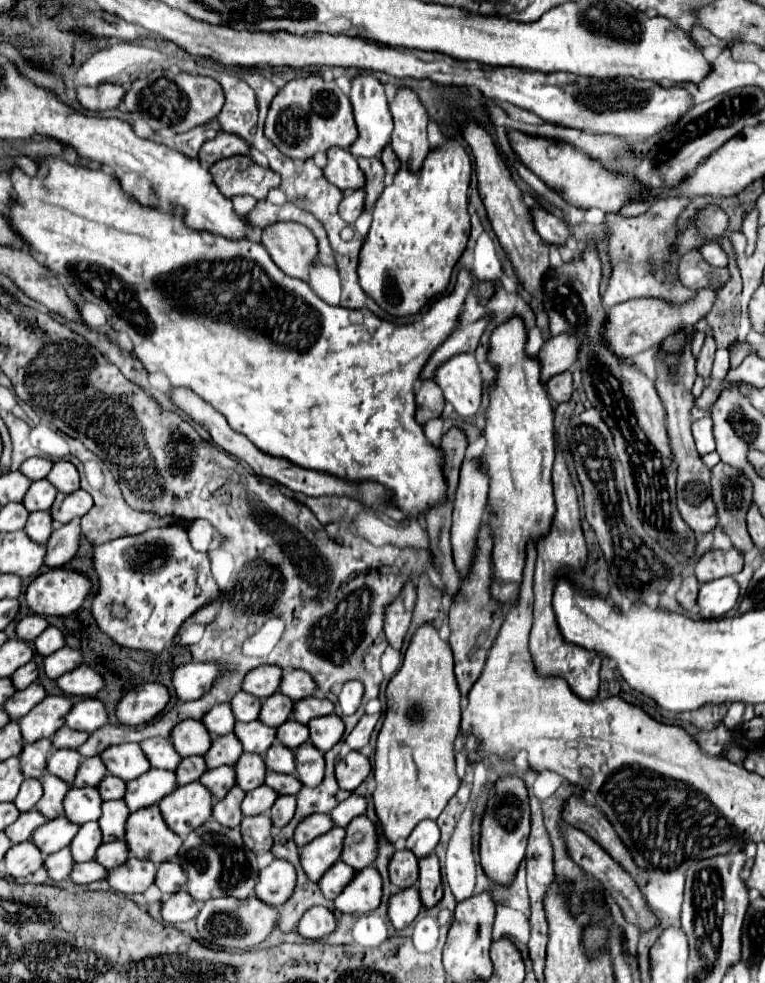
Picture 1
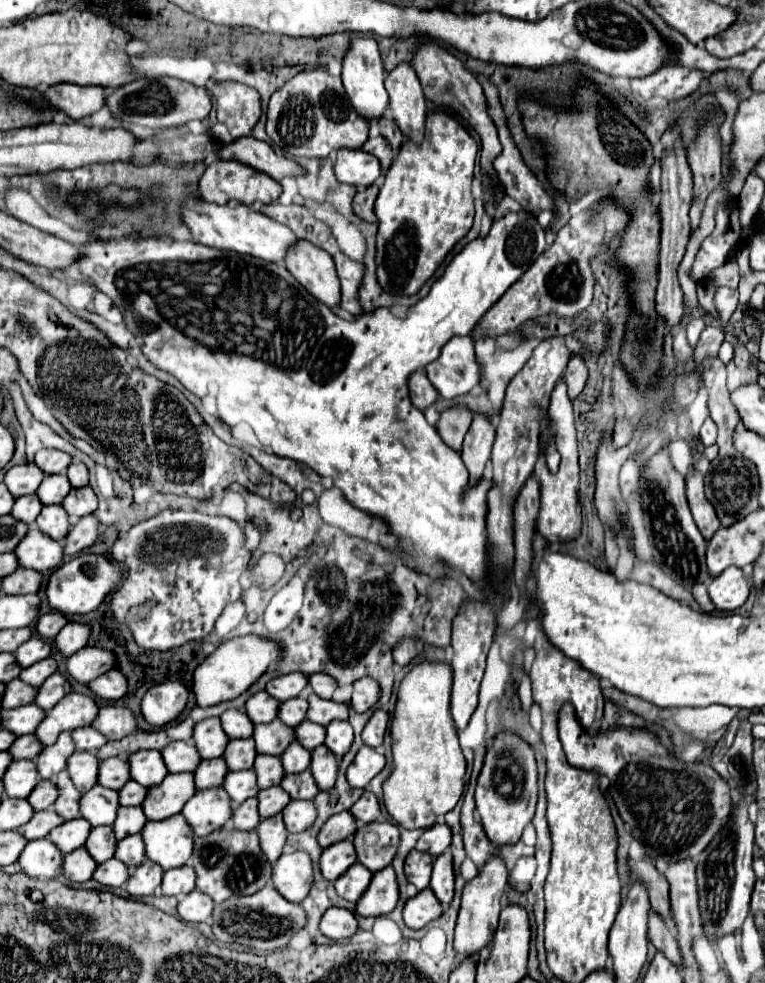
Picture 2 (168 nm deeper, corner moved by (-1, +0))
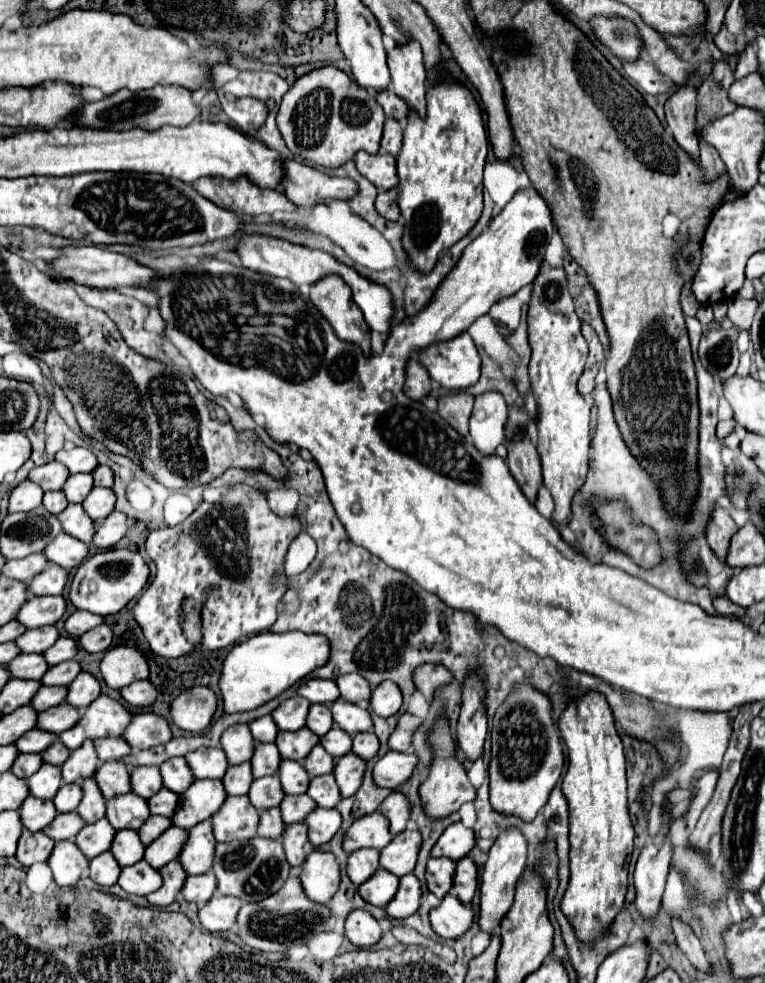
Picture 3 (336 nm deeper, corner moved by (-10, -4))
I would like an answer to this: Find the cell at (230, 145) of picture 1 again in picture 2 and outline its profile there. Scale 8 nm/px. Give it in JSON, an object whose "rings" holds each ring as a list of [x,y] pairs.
{"rings":[[[242,137],[240,141],[224,145],[218,157],[220,159],[236,159],[244,165],[254,167],[260,173],[270,175],[276,181],[280,181],[282,177],[306,175],[306,171],[294,159],[276,155],[268,143],[252,139],[252,137]]]}

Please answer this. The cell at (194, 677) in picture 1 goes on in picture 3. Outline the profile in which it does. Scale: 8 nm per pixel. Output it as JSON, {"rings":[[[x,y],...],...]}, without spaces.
{"rings":[[[299,631],[289,633],[257,633],[237,643],[225,657],[219,689],[225,713],[251,711],[265,701],[277,697],[281,691],[303,679],[313,669],[325,665],[329,659],[329,643],[323,635],[305,635]]]}

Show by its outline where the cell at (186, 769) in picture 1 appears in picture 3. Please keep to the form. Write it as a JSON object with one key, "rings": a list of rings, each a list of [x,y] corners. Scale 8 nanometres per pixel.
{"rings":[[[247,761],[241,763],[241,765],[231,765],[221,781],[225,785],[227,795],[247,795],[249,785],[253,781],[251,765]]]}

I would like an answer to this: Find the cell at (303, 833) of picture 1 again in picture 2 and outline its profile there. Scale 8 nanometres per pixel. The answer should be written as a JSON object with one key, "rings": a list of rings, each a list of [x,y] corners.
{"rings":[[[344,811],[344,813],[338,813],[336,817],[330,817],[324,823],[324,827],[322,827],[320,835],[318,835],[318,841],[320,841],[322,847],[330,847],[330,845],[334,845],[338,841],[354,837],[356,829],[358,829],[358,823],[356,823],[354,815],[350,811]]]}

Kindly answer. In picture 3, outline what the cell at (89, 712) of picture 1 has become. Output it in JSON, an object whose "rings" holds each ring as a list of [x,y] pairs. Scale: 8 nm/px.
{"rings":[[[135,713],[127,729],[123,731],[125,741],[133,751],[143,751],[171,739],[169,721],[155,713]]]}

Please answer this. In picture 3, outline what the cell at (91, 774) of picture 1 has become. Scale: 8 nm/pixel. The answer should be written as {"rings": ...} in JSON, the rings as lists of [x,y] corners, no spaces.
{"rings":[[[129,767],[129,779],[131,791],[147,799],[163,787],[157,767]]]}

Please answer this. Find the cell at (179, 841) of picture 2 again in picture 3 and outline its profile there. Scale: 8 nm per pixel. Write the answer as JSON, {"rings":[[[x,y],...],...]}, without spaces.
{"rings":[[[199,821],[193,829],[187,829],[187,841],[177,861],[187,875],[201,875],[211,867],[213,853],[215,837],[211,831],[211,821]]]}

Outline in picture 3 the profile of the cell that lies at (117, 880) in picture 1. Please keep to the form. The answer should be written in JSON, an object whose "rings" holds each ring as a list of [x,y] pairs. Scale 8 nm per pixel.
{"rings":[[[171,861],[169,865],[161,867],[161,877],[163,877],[161,889],[157,889],[157,891],[153,891],[153,893],[149,893],[149,895],[145,895],[145,897],[147,897],[147,901],[149,901],[151,905],[167,907],[169,903],[175,901],[175,897],[177,897],[177,893],[181,891],[183,881],[185,881],[187,875],[185,875],[183,867],[181,867],[177,861]]]}

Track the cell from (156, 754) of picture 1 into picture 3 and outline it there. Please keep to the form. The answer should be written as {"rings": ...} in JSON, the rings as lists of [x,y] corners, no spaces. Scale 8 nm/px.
{"rings":[[[219,747],[195,749],[185,755],[185,761],[197,779],[221,779],[229,765],[225,765],[225,753]]]}

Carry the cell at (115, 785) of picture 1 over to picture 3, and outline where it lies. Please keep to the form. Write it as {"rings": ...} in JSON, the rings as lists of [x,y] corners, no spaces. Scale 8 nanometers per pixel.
{"rings":[[[161,789],[157,791],[153,797],[149,797],[149,811],[151,815],[163,815],[163,817],[171,817],[177,805],[177,795],[171,793],[169,789]]]}

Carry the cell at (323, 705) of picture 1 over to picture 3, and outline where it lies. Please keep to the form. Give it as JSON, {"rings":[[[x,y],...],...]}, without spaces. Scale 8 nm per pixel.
{"rings":[[[333,701],[329,703],[329,711],[333,713],[333,721],[339,729],[347,731],[349,735],[357,735],[361,731],[369,731],[373,727],[371,713],[367,709],[357,707],[355,703],[345,701]]]}

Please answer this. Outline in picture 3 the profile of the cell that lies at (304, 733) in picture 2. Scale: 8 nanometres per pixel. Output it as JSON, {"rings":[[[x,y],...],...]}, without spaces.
{"rings":[[[333,727],[329,729],[329,733],[325,733],[325,737],[319,737],[319,745],[325,747],[329,755],[341,757],[351,751],[351,735],[341,731],[339,727]]]}

